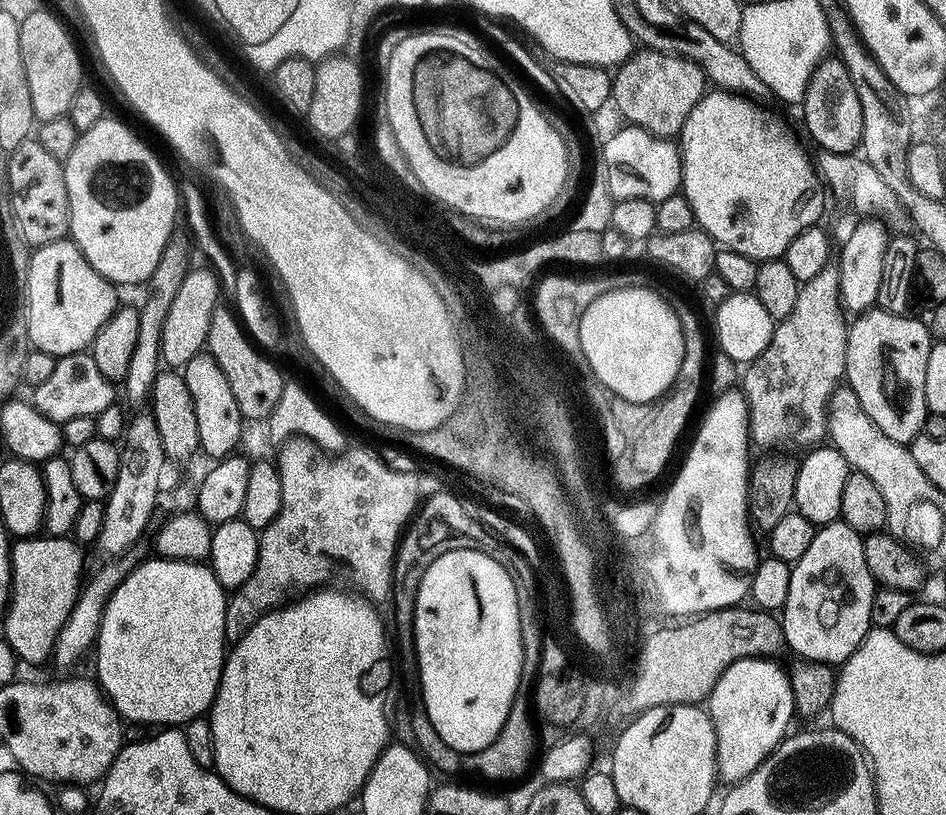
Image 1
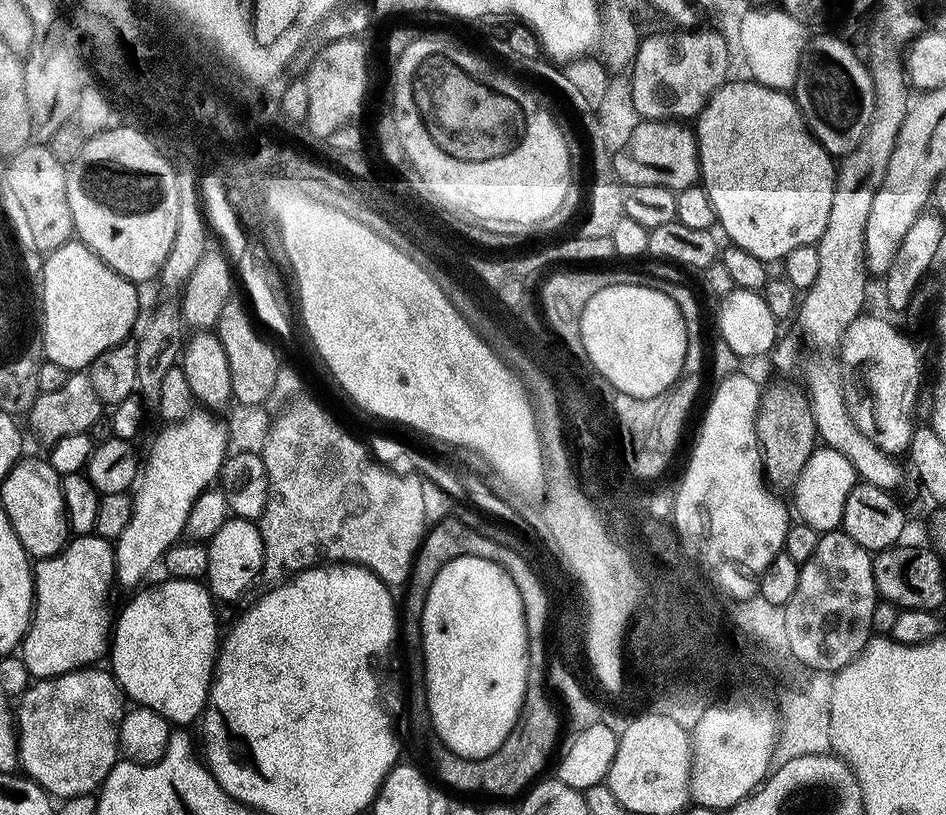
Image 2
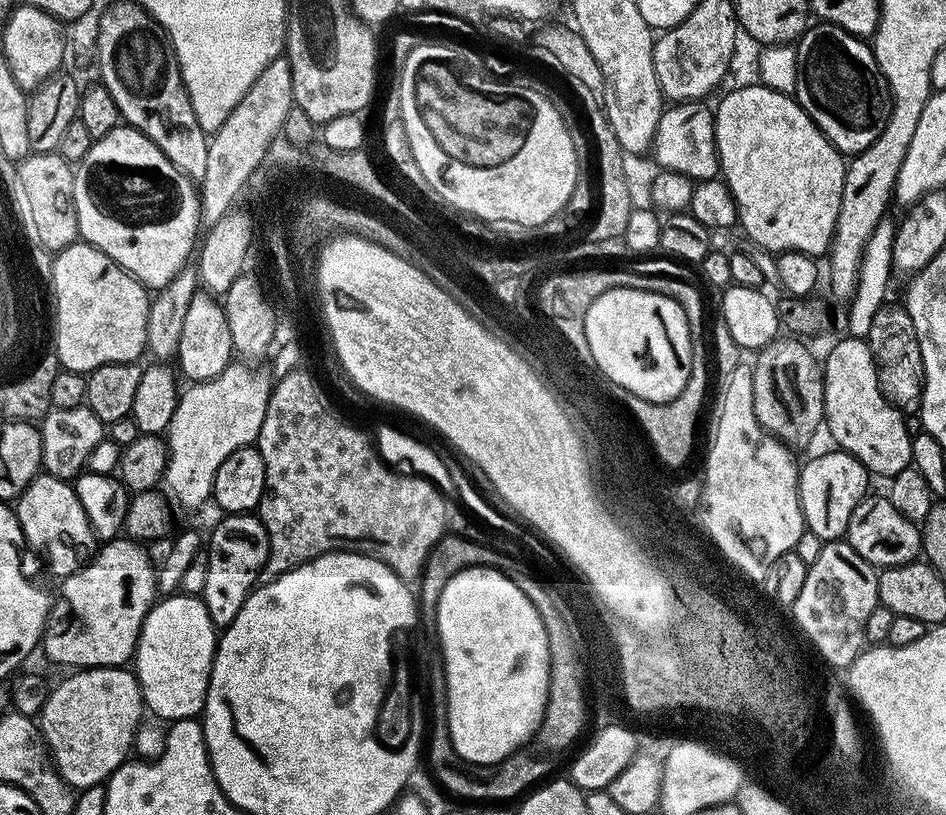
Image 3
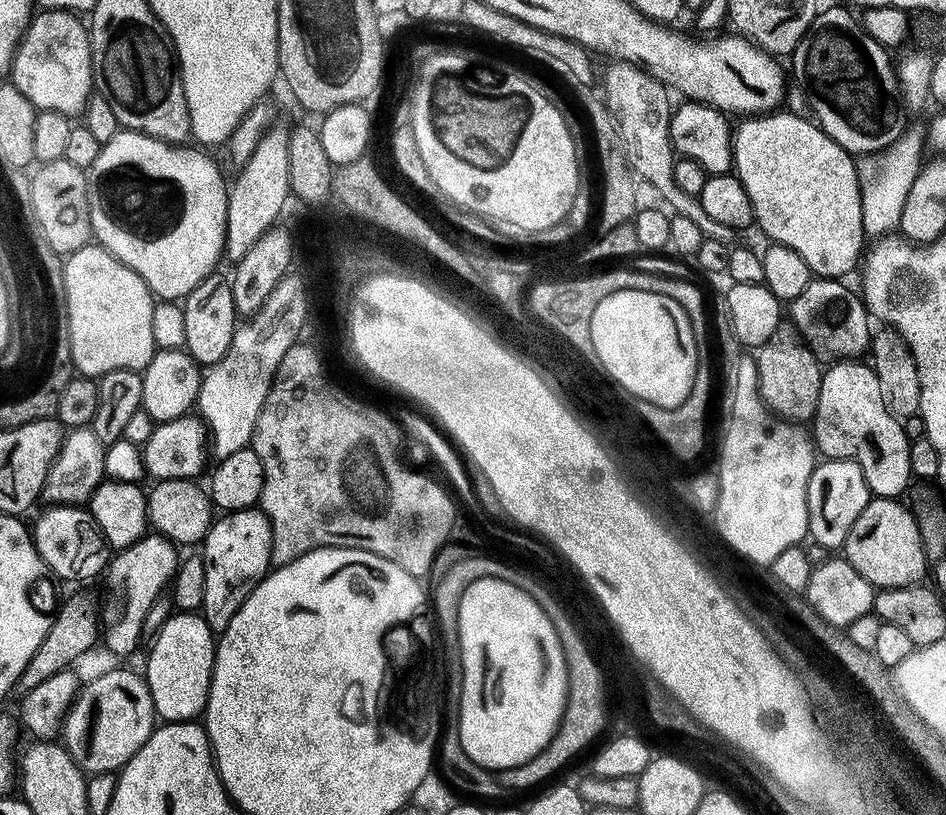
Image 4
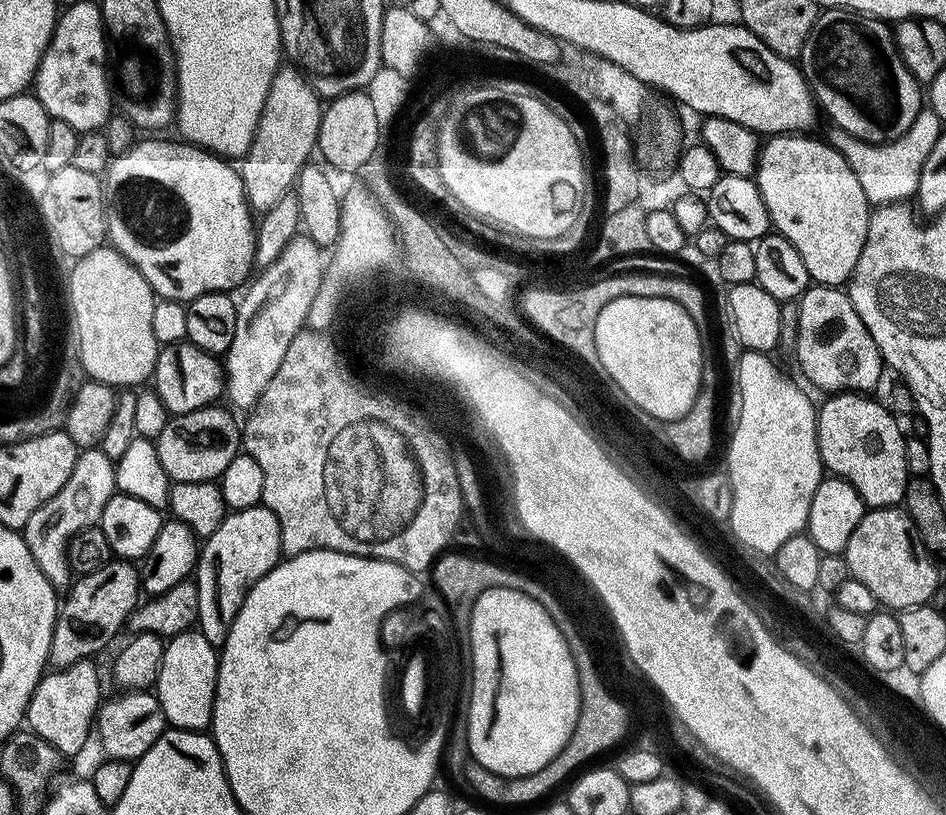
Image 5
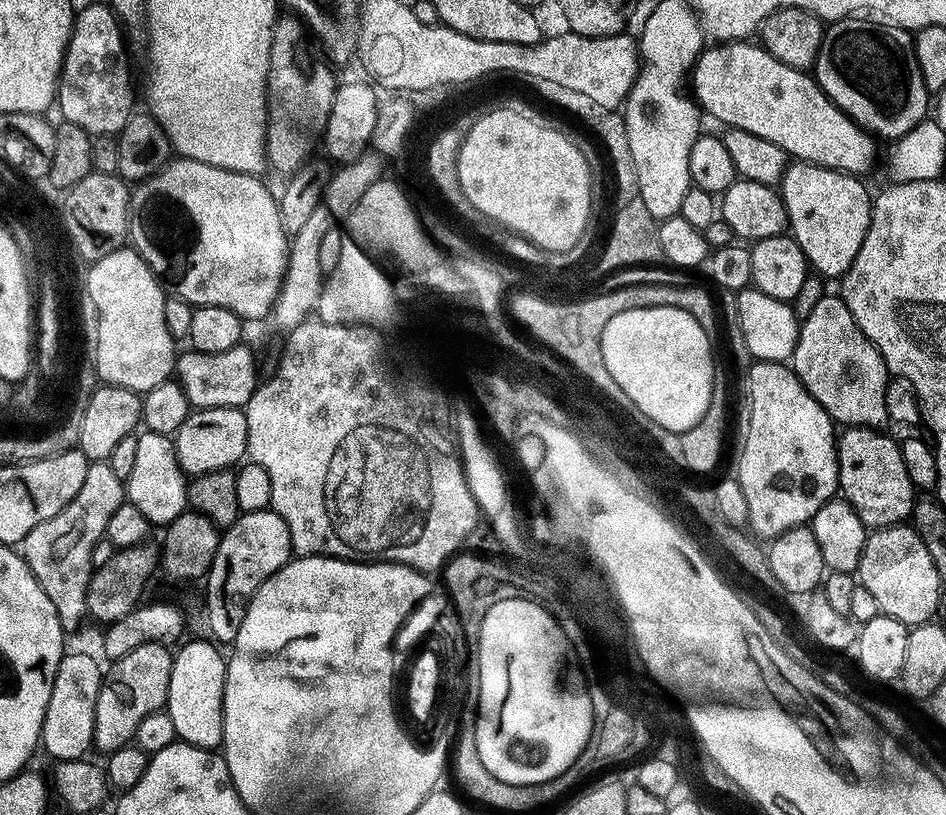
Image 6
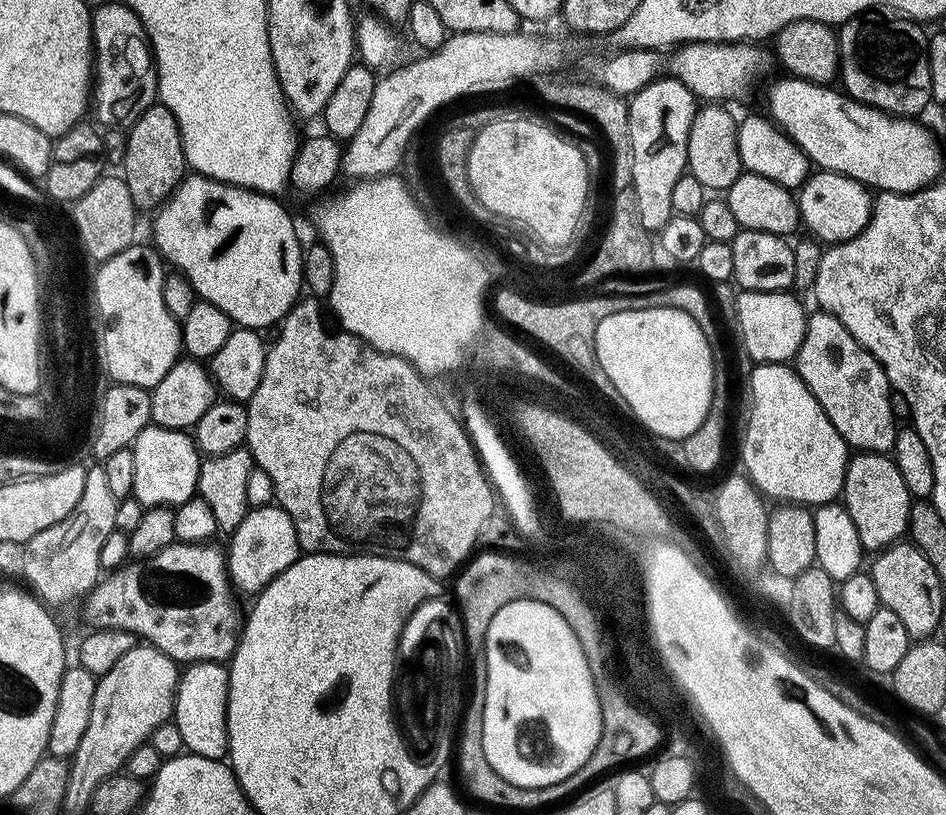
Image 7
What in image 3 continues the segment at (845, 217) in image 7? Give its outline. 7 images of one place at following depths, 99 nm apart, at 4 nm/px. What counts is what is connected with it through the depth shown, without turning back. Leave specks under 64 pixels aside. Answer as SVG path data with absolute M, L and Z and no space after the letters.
M759 82L726 93L720 105L715 105L714 115L719 175L732 191L736 219L739 227L744 227L743 235L773 254L805 252L813 258L823 257L832 247L838 210L842 206L845 157L822 135L796 99Z

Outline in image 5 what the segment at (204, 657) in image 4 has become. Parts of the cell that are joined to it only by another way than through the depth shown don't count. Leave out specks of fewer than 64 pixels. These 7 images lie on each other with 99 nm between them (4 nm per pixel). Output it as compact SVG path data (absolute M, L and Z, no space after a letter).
M199 630L183 632L165 643L160 669L156 675L154 695L171 727L202 732L211 725L212 707L216 697L217 663L217 649L210 642L206 642Z

